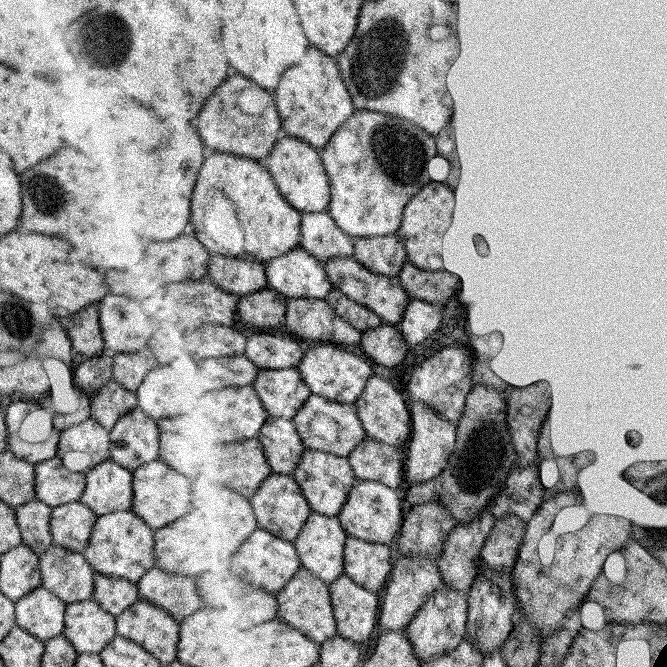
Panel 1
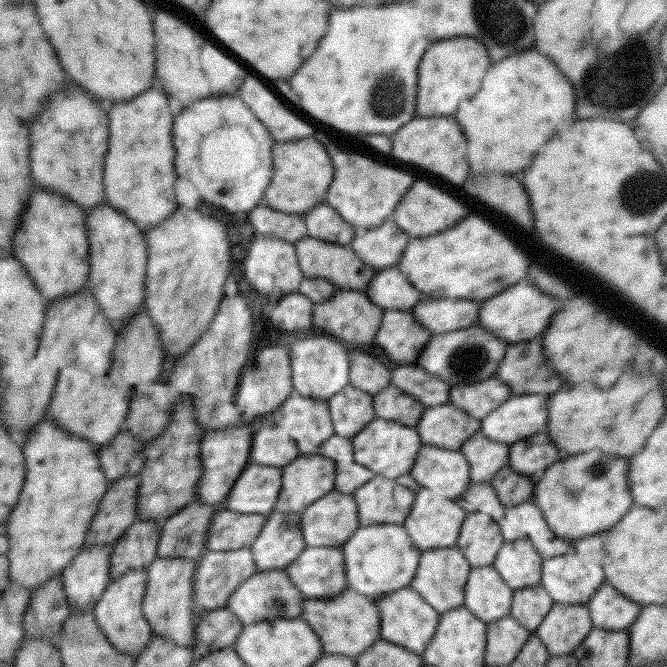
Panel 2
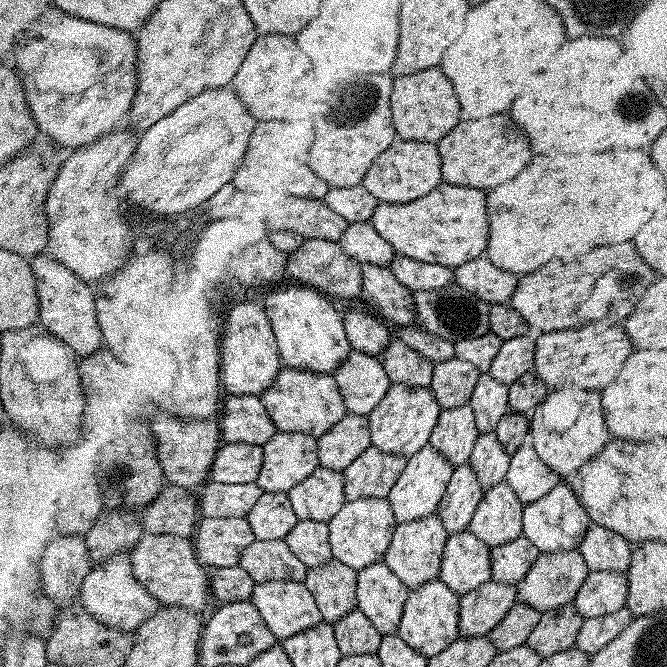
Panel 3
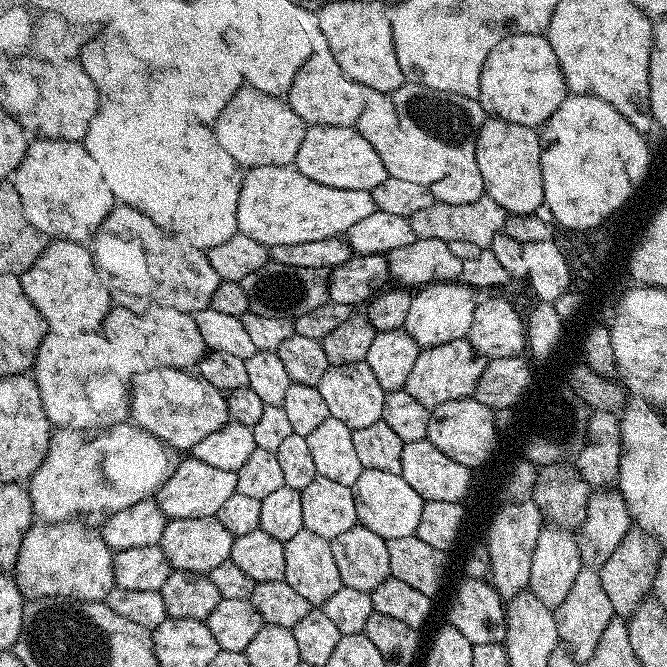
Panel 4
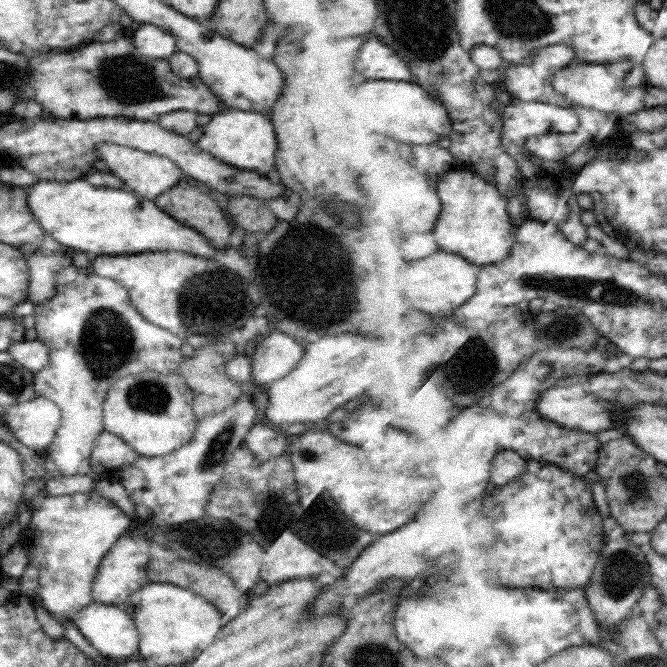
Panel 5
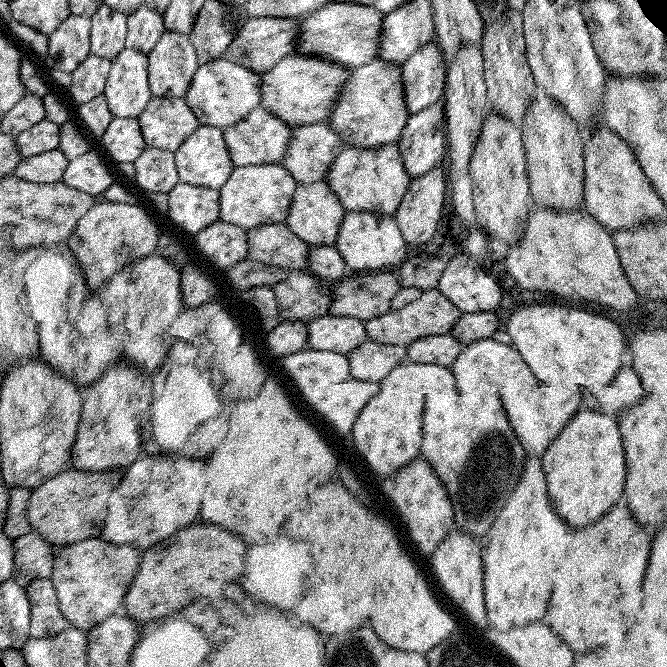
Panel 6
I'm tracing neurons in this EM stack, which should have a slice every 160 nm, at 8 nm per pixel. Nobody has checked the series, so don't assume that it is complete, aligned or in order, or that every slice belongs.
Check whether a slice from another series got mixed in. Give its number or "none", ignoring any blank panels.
5

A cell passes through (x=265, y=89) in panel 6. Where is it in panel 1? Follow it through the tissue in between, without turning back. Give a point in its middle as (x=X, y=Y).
(x=278, y=508)

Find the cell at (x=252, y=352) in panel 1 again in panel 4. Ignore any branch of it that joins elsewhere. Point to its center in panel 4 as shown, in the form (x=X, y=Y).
(x=387, y=311)

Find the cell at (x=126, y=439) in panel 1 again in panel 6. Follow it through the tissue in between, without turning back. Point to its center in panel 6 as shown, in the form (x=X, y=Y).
(x=154, y=171)

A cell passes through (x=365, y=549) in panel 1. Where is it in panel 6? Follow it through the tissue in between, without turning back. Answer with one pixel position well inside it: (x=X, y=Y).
(x=409, y=29)

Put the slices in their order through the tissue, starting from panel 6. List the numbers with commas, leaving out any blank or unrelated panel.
6, 4, 3, 2, 1

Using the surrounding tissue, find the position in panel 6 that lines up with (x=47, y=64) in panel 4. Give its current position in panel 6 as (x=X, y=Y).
(x=201, y=601)

